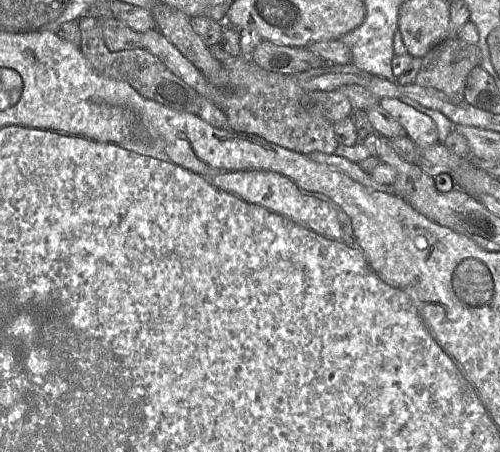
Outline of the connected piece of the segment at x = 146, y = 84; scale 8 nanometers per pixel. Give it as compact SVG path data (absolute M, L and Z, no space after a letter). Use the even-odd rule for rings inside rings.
M83 16L77 21L81 34L80 51L98 75L125 81L142 97L156 101L170 109L194 115L199 114L203 97L172 73L155 55L143 48L112 52L105 45L100 20Z

